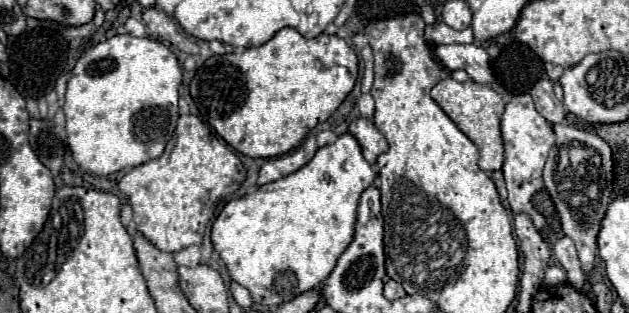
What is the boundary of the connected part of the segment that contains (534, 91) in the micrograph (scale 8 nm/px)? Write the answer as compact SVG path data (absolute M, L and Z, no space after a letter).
M548 79L544 81L538 81L532 89L530 89L530 95L534 99L534 105L536 105L536 111L548 119L550 123L562 123L566 119L566 109L562 105L562 101L556 99L554 91L552 91L552 83Z

